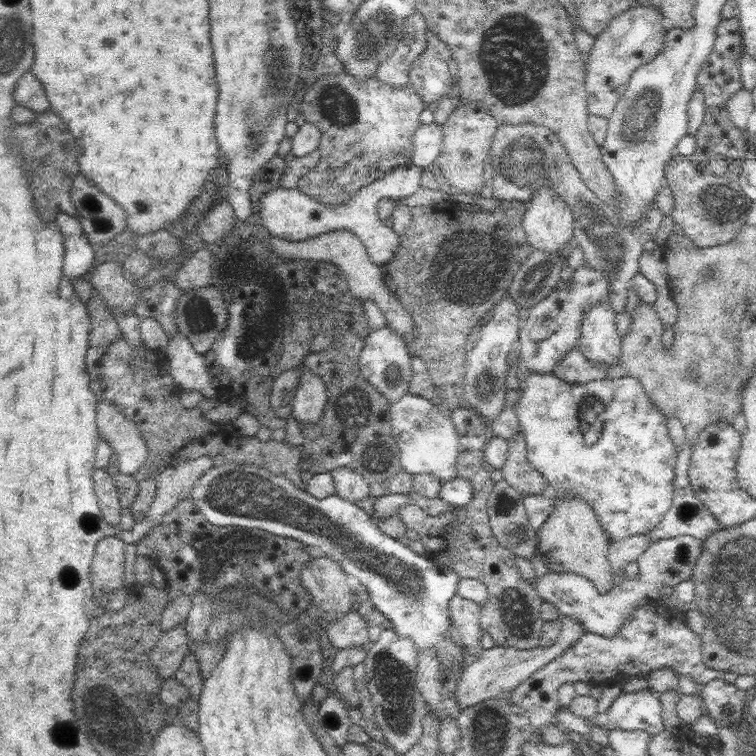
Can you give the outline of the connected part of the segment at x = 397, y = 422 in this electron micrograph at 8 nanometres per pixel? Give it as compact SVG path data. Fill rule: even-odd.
M403 394L401 400L389 406L391 416L391 434L393 442L399 450L399 466L403 472L417 476L417 474L431 474L441 484L457 478L455 476L455 460L457 460L457 438L453 432L449 412L431 396L417 396L417 394Z

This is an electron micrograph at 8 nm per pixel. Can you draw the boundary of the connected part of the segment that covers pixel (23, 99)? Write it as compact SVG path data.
M27 70L19 80L17 80L17 88L13 92L13 98L15 98L15 106L25 106L29 108L31 112L35 112L37 116L47 112L51 106L49 106L49 100L45 96L45 90L43 86L37 82L33 70Z

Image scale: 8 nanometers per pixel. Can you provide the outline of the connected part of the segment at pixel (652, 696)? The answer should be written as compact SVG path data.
M621 692L605 714L595 714L593 724L599 728L619 728L621 732L647 732L657 736L663 732L661 702L655 692Z

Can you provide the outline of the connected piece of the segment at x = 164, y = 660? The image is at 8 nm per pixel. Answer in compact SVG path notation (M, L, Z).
M177 626L173 630L163 630L155 648L149 654L149 660L157 670L159 678L167 680L175 678L175 672L187 654L189 654L187 632L183 626Z

